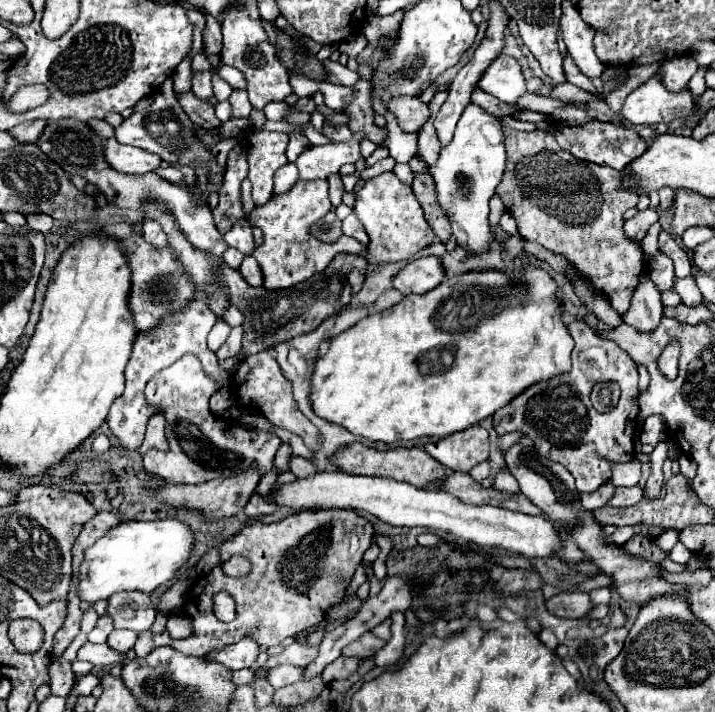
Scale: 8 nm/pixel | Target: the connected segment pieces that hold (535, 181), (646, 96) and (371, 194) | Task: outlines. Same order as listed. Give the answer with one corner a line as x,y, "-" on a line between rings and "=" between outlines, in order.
504,128
504,144
508,160
496,194
516,218
520,236
566,256
592,280
616,312
626,314
640,278
648,272
640,242
624,234
622,214
638,204
638,196
622,188
620,172
570,156
544,130
516,132
=
654,76
634,92
630,92
622,106
622,116
632,124
652,126
660,122
672,122
686,118
696,108
690,90
680,94
668,92
=
384,172
380,176
374,176
364,182
364,186
356,192
354,214
364,224
364,230
370,238
368,248
362,254
368,262
370,270
376,270
378,266
388,264
388,262
410,260
418,250
436,242
434,230
424,220
424,212
412,192
410,184
400,182
394,172

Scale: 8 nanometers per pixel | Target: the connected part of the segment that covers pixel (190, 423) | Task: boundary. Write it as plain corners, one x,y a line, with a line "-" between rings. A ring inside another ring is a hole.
190,354
172,366
156,372
144,390
148,404
166,418
166,440
170,450
162,452
150,448
144,454
144,468
172,484
202,484
220,476
236,476
244,472
250,462
258,462
260,474
266,474
274,466
274,454
280,446
280,438
256,428
232,428
232,422
214,416
208,410
210,396
220,390
222,384
212,380

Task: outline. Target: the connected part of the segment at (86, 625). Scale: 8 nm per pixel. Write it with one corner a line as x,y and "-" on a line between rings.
90,604
90,608
84,612
84,616
82,616
82,632
84,634
88,634
92,628
94,628
94,624
96,624
96,620
98,620
98,614
96,614
96,610
94,610
94,604

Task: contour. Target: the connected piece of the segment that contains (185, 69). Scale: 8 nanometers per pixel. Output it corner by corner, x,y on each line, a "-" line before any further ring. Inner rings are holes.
184,56
184,60
174,70
174,90
176,92
188,92
190,90
190,72
192,72
192,56

